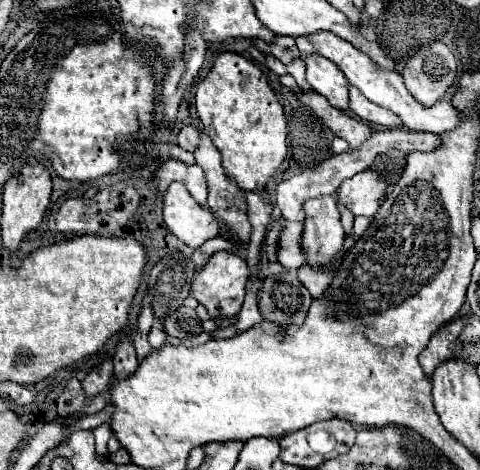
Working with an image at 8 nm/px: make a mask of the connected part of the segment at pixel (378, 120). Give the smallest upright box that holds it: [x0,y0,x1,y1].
[350,86,402,128]

